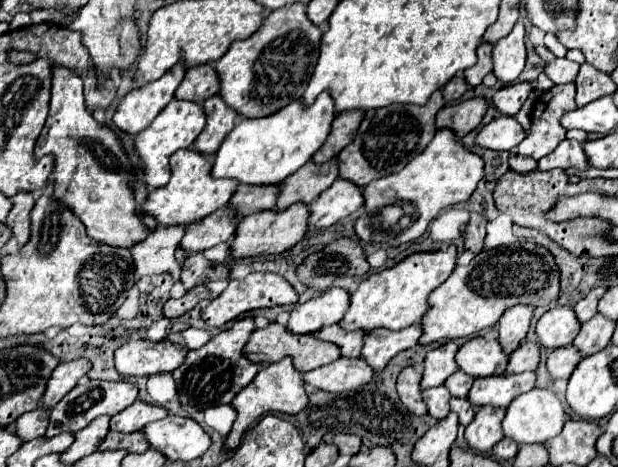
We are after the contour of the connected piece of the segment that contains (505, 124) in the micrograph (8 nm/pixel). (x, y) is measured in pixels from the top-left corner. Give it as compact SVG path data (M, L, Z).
M498 116L478 132L476 146L486 148L486 150L510 152L524 140L524 136L526 136L524 128L514 118Z

